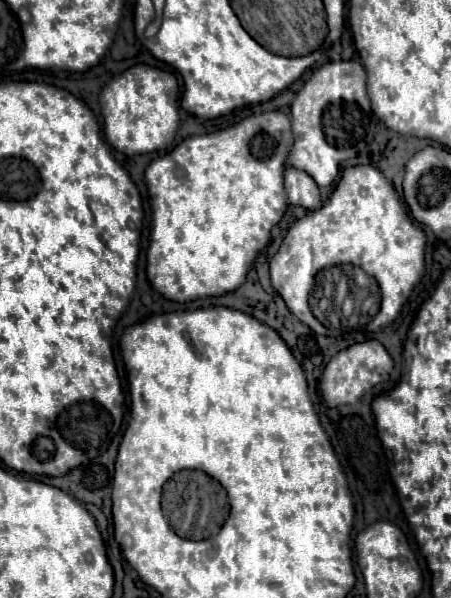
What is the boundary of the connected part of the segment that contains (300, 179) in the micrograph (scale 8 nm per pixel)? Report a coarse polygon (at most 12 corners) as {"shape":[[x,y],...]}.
{"shape":[[288,166],[284,186],[290,204],[322,206],[312,176]]}

